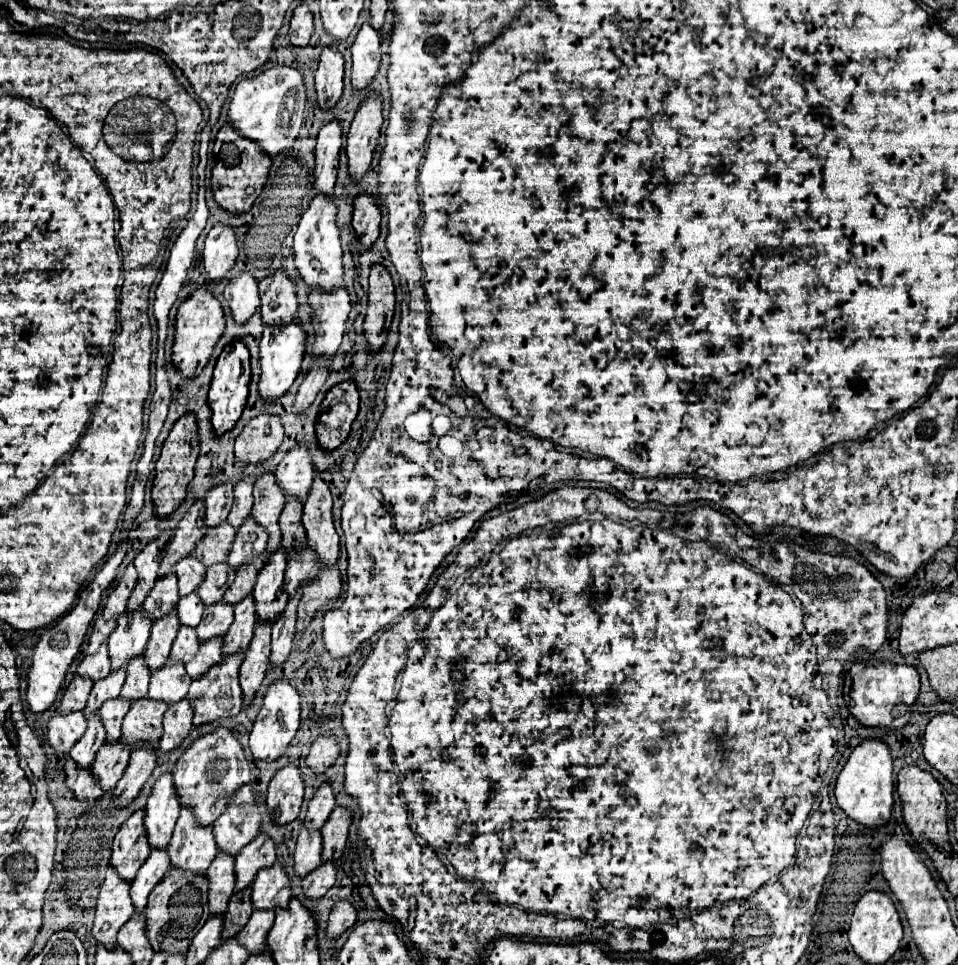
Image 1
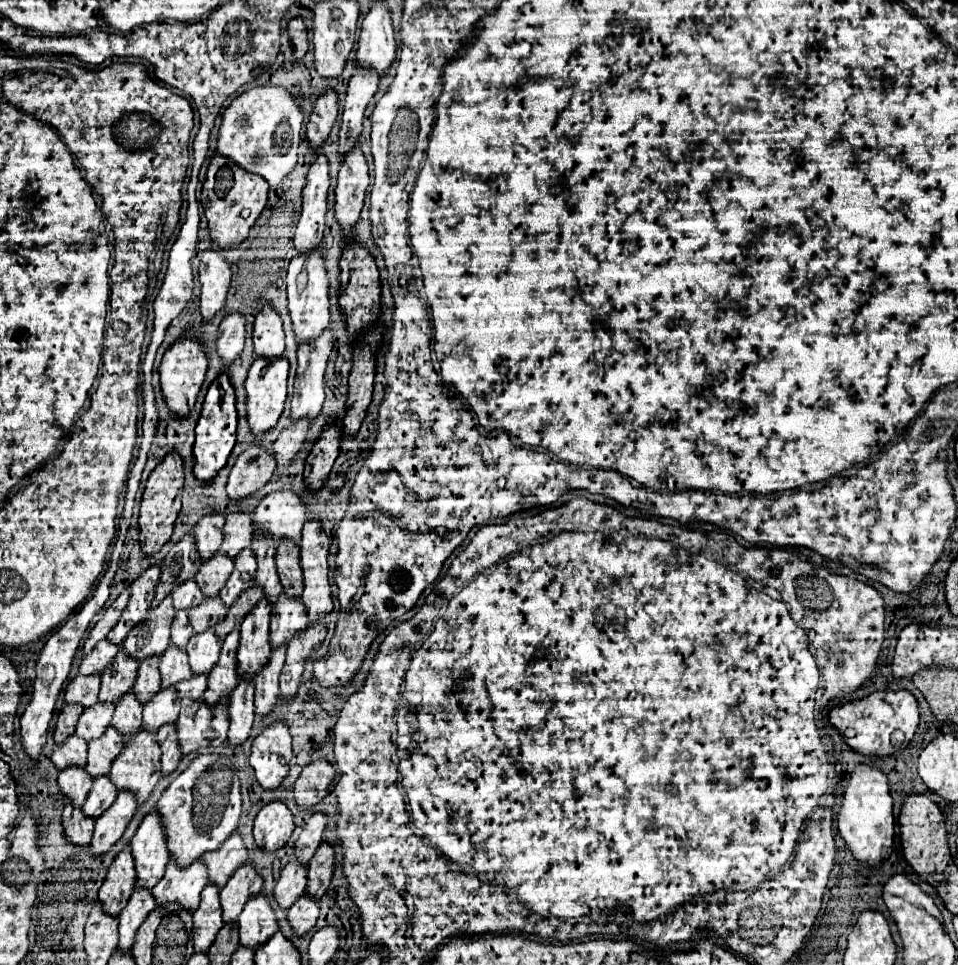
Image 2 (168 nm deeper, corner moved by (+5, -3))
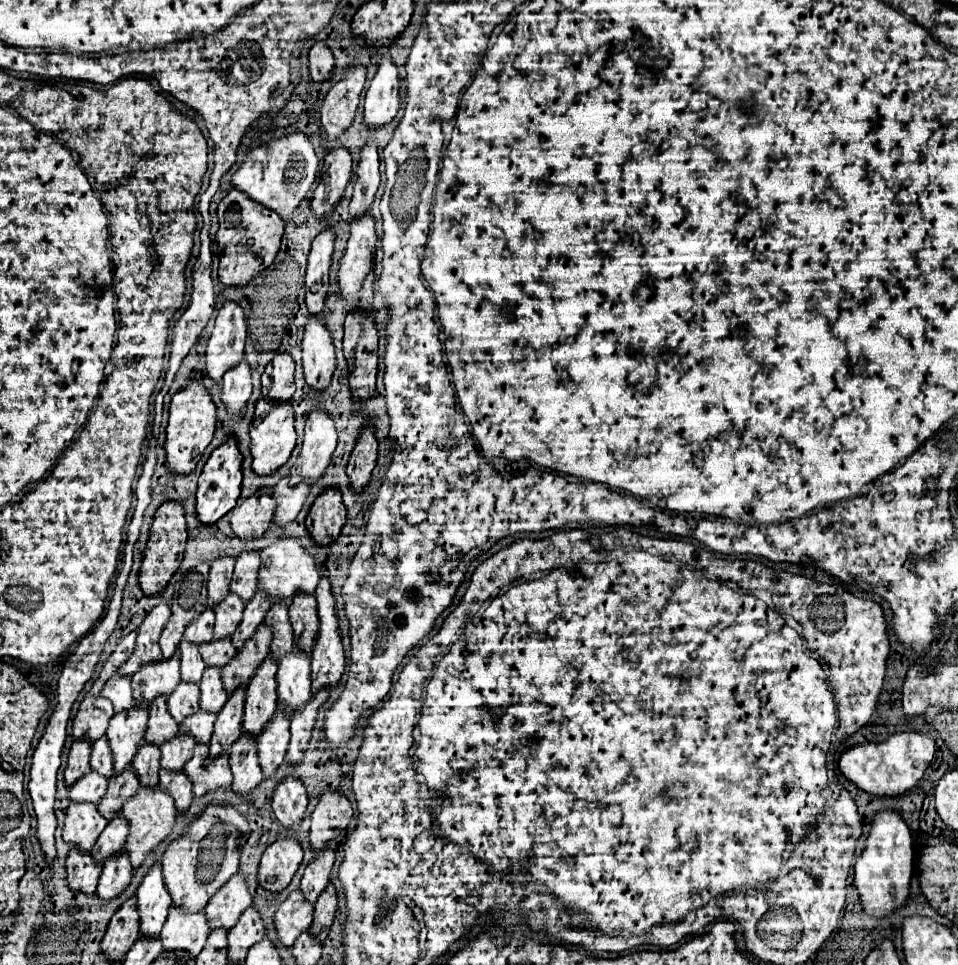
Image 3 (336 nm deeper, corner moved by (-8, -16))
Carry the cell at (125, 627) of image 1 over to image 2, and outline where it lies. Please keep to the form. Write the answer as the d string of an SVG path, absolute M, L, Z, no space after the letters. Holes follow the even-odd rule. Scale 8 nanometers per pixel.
M118 645L118 655L102 673L102 687L100 687L100 701L116 703L126 691L132 689L140 661L128 655L122 645Z

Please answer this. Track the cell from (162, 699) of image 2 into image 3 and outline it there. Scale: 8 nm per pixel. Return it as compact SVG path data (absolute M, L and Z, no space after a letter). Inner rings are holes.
M175 736L175 740L169 740L161 748L161 768L171 772L181 772L185 762L191 760L195 748L195 740L191 736Z

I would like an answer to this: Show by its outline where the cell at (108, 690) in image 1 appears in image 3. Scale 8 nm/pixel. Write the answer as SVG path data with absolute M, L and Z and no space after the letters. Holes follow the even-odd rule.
M107 738L97 740L91 746L91 770L99 772L105 778L111 778L111 774L113 774L113 760L111 760L111 748L107 744Z

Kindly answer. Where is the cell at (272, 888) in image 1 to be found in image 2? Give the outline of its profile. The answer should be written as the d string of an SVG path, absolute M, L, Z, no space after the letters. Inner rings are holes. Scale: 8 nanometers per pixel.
M264 893L252 895L246 901L238 917L238 925L240 925L240 945L248 947L262 945L262 941L270 939L270 935L278 931L276 913Z

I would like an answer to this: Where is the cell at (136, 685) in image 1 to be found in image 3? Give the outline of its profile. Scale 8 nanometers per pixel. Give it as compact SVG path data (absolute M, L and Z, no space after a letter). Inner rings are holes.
M143 744L133 760L133 770L139 776L141 786L155 788L159 784L159 748Z

